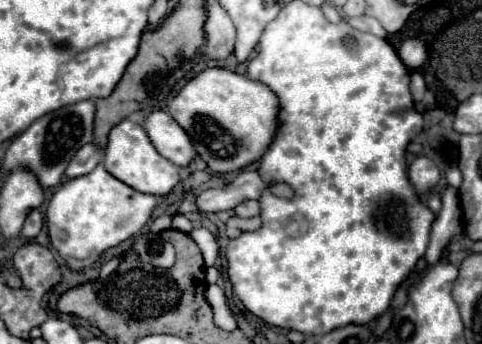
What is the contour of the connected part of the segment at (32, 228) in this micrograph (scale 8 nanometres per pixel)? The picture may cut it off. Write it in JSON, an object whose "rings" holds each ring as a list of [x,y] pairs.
{"rings":[[[33,209],[33,211],[27,215],[27,219],[25,219],[25,225],[23,225],[23,229],[21,229],[21,237],[25,237],[25,239],[35,239],[37,233],[41,231],[41,227],[43,227],[43,215],[39,213],[39,209]]]}

